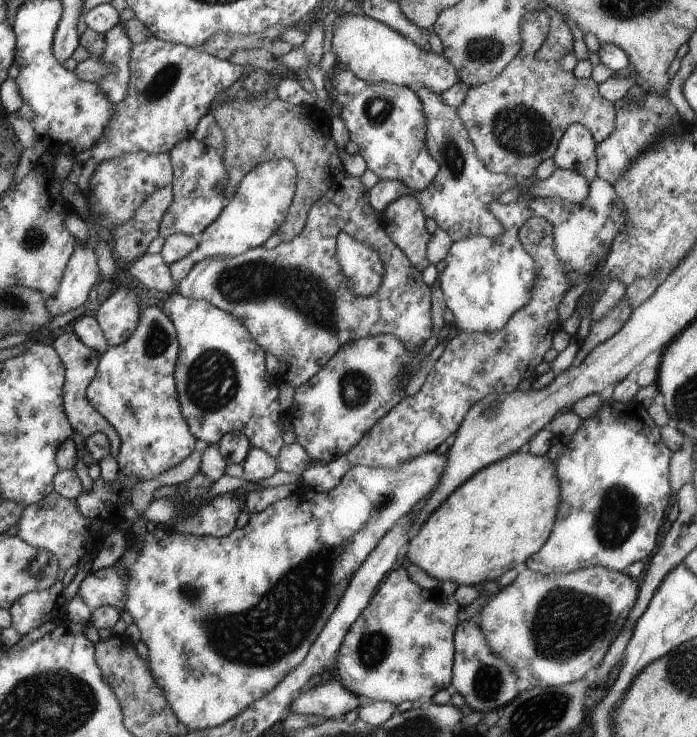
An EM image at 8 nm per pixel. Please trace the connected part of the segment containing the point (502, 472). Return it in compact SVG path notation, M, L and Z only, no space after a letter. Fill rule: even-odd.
M516 452L513 455L508 456L506 459L480 470L474 477L469 479L464 485L460 486L456 492L453 492L440 508L434 510L434 512L430 514L428 520L426 520L426 522L424 522L419 528L419 532L408 542L405 557L412 562L411 564L415 564L418 568L422 568L428 576L436 578L440 583L450 580L450 582L458 584L458 587L465 585L474 587L478 586L478 584L482 584L482 582L497 581L497 578L502 576L502 574L513 568L516 569L520 564L524 564L524 562L527 562L533 557L538 550L543 549L548 538L551 537L552 530L555 528L555 523L557 522L556 518L559 513L562 499L562 494L560 494L560 478L556 471L555 462L550 460L547 455L536 456L530 452Z

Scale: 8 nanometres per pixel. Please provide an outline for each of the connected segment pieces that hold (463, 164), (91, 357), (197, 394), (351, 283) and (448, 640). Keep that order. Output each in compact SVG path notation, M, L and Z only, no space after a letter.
M420 88L416 94L422 100L423 111L428 120L428 151L438 160L439 175L427 189L418 191L408 188L398 180L382 180L371 190L367 190L367 198L374 210L383 212L392 202L404 197L414 196L424 211L424 216L434 220L437 226L450 236L452 241L462 240L464 236L473 234L472 222L476 220L476 214L484 204L497 201L502 192L520 186L524 180L538 180L535 176L530 178L512 177L502 173L495 173L484 166L482 160L476 154L476 147L470 140L467 128L460 118L456 107L448 106L440 94L430 88Z
M66 332L58 336L58 338L54 340L52 347L56 350L65 369L63 408L66 419L70 422L71 427L85 440L92 436L92 434L101 433L106 435L110 440L112 456L118 456L121 446L119 434L115 428L110 425L110 422L108 422L108 420L88 402L88 398L86 398L86 389L90 386L92 380L94 380L94 376L96 376L96 367L98 366L100 355L84 344L74 332Z
M176 292L168 296L166 302L161 303L175 330L180 330L180 366L175 367L175 384L178 391L183 417L191 426L191 433L195 434L203 445L217 445L224 434L240 432L251 442L251 447L267 451L278 460L282 450L282 432L278 426L280 420L280 404L278 404L278 386L274 378L266 372L264 366L264 352L258 346L255 338L247 326L232 314L213 306L206 300L188 299Z
M343 232L336 240L336 258L339 258L348 288L360 298L376 294L383 282L386 268L378 250L361 242L354 233Z
M404 567L396 568L384 578L376 594L370 598L360 617L348 630L337 653L336 668L340 681L350 692L369 700L386 700L399 705L402 702L428 702L434 694L450 686L452 662L455 662L455 644L452 636L458 629L461 606L454 596L446 596L441 588L422 590L408 578Z

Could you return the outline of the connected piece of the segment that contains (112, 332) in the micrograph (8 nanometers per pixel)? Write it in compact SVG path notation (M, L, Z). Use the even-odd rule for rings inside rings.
M132 288L116 290L104 304L95 310L95 320L102 328L108 348L123 344L132 337L140 323L138 294Z

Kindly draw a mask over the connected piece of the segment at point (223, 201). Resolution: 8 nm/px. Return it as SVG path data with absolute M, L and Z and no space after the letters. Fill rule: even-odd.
M194 137L180 142L168 153L174 168L174 181L171 183L175 201L160 222L159 236L168 238L176 233L194 236L203 233L216 218L220 217L231 197L224 196L222 182L226 168L218 150L206 146Z

